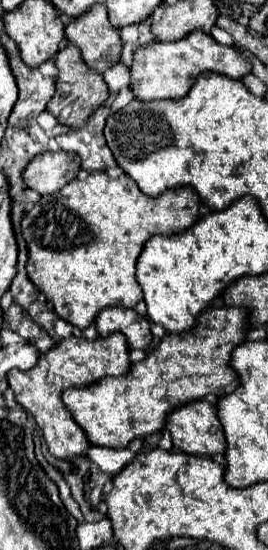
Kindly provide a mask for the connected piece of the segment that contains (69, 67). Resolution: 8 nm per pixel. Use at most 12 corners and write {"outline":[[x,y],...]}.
{"outline":[[78,47],[54,57],[56,93],[48,111],[82,127],[108,99],[100,73]]}

